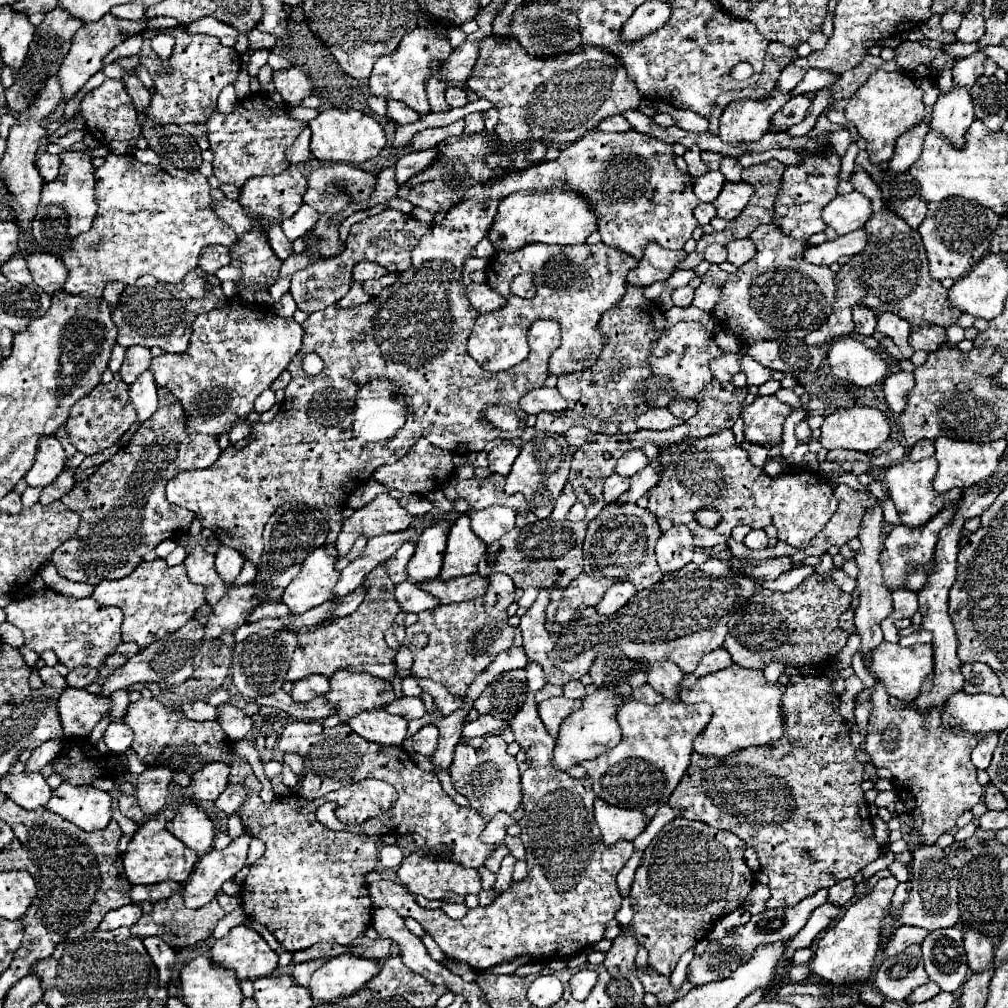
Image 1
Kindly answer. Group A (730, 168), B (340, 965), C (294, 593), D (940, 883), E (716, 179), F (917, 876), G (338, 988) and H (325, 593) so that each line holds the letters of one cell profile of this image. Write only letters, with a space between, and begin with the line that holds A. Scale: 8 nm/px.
A
B G
C H
D F
E

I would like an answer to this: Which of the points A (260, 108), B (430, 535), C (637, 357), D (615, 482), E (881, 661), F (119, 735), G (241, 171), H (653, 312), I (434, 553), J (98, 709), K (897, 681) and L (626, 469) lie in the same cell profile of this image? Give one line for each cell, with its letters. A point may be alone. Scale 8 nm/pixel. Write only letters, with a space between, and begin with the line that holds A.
A G
B I
C H
D
E K
F
J
L

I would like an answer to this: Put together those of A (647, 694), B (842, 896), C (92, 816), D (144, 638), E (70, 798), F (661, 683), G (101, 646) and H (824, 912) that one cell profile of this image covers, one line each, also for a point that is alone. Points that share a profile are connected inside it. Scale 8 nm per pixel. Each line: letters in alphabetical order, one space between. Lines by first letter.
A
B
C E
D
F
G
H

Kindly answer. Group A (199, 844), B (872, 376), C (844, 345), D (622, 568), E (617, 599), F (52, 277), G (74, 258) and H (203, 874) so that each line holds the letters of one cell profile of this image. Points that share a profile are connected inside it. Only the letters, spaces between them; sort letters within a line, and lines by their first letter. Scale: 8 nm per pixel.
A
B C
D
E
F
G
H

